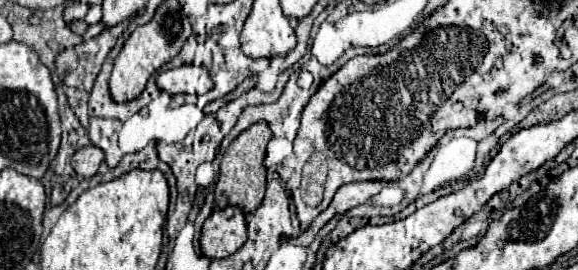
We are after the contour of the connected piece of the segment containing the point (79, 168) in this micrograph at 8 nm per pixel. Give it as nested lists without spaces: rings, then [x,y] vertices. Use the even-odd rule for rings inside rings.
[[[95,145],[81,147],[73,157],[71,157],[71,167],[79,177],[93,177],[99,171],[99,165],[103,161],[103,151]]]

